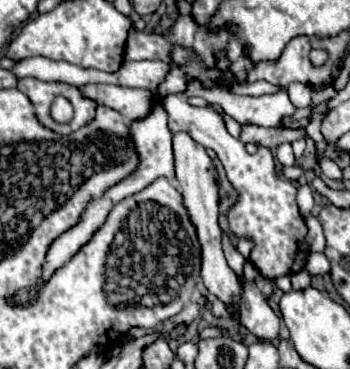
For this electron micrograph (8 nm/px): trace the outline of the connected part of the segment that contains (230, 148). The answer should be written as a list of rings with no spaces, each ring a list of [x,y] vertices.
[[[165,95],[165,99],[161,99],[161,105],[169,115],[169,129],[173,133],[189,133],[197,143],[213,149],[223,163],[229,181],[239,191],[239,201],[229,211],[229,227],[237,237],[251,237],[255,241],[251,261],[259,269],[259,273],[267,279],[277,279],[281,275],[293,275],[295,271],[299,271],[309,255],[309,247],[305,243],[307,225],[299,215],[295,201],[297,187],[289,179],[279,177],[273,167],[269,167],[269,157],[273,157],[273,153],[267,147],[259,147],[257,155],[249,155],[245,151],[245,145],[229,135],[223,115],[209,105],[193,107],[179,95]]]

